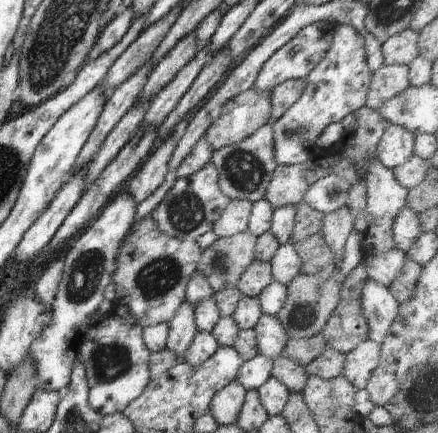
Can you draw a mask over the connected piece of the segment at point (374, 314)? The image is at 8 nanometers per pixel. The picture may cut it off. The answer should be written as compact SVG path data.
M368 278L362 286L362 316L368 323L370 340L381 345L390 332L392 322L398 318L399 302L394 298L390 289L376 280Z

